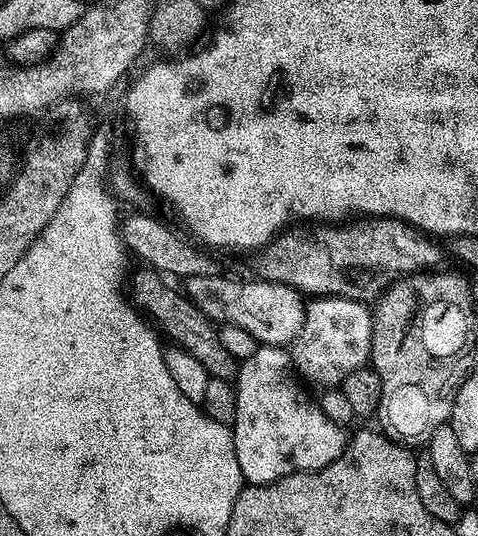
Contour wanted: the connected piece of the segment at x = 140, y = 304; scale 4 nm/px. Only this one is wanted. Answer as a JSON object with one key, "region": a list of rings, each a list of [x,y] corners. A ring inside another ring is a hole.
{"region":[[[142,267],[142,270],[134,277],[134,293],[132,289],[132,301],[135,306],[151,322],[158,321],[157,328],[163,334],[167,333],[171,337],[171,342],[177,345],[177,348],[186,349],[206,369],[211,377],[224,379],[233,382],[238,376],[238,358],[232,356],[228,347],[224,347],[221,332],[216,328],[215,322],[206,317],[195,307],[194,302],[186,296],[185,292],[169,289],[165,285],[167,282],[155,270],[149,267]]]}

